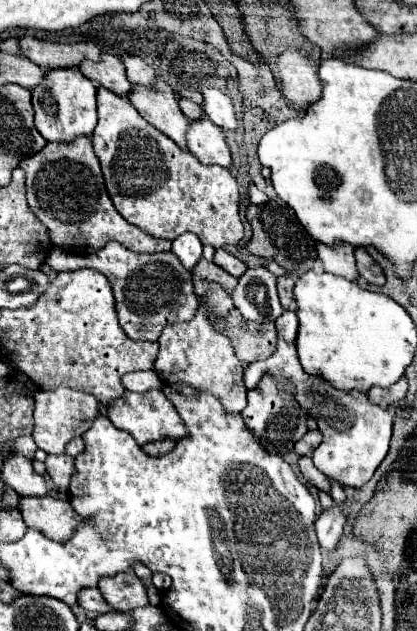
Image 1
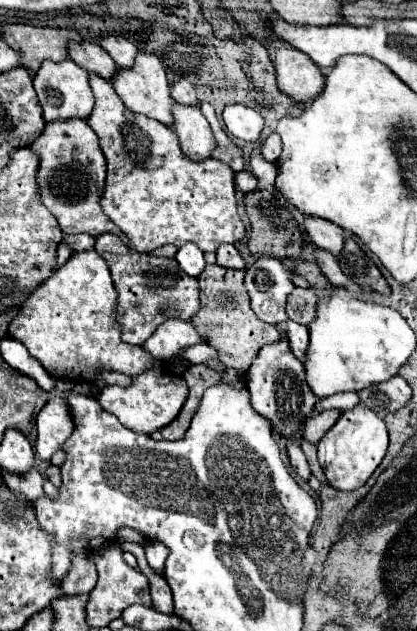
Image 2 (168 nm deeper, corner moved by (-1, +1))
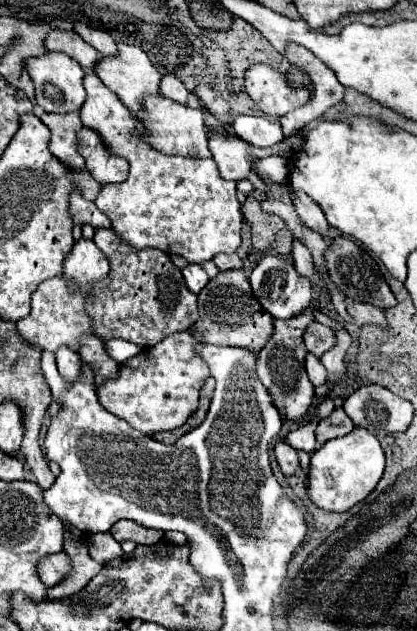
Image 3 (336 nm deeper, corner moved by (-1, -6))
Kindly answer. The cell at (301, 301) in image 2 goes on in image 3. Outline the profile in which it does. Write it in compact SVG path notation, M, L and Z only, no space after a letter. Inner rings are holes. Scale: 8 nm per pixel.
M314 323L312 327L308 327L308 331L304 335L304 341L306 341L308 351L314 353L314 357L320 359L328 349L334 347L336 337L334 337L334 331L332 329L322 327L320 323Z

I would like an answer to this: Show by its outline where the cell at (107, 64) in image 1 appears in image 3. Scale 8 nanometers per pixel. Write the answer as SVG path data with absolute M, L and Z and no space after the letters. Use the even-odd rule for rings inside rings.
M54 31L46 35L46 49L48 51L62 51L76 59L82 67L94 67L96 61L102 57L94 47L90 47L82 37L78 37L74 31Z

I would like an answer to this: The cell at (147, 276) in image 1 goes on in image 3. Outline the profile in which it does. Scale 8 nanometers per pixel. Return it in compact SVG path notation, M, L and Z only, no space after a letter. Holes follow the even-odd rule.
M98 229L94 243L110 261L110 275L104 285L88 289L86 313L92 317L94 333L102 339L126 339L140 347L152 347L164 337L186 331L198 321L196 295L184 285L180 269L170 261L170 255L160 249L130 249L112 229Z

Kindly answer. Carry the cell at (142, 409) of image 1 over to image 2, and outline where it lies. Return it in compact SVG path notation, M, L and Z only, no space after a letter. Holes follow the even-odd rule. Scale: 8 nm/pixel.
M162 364L154 366L152 370L146 370L144 374L136 376L130 388L120 388L120 386L104 386L98 402L102 404L104 410L114 414L122 426L138 432L138 434L152 434L164 426L168 426L178 412L184 406L188 394L188 386L184 380L176 380L172 372L164 370Z

